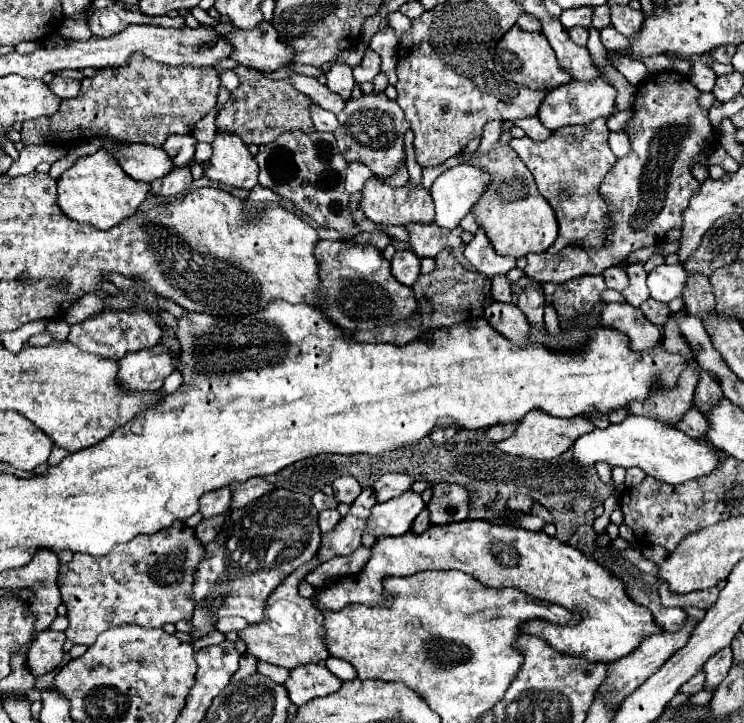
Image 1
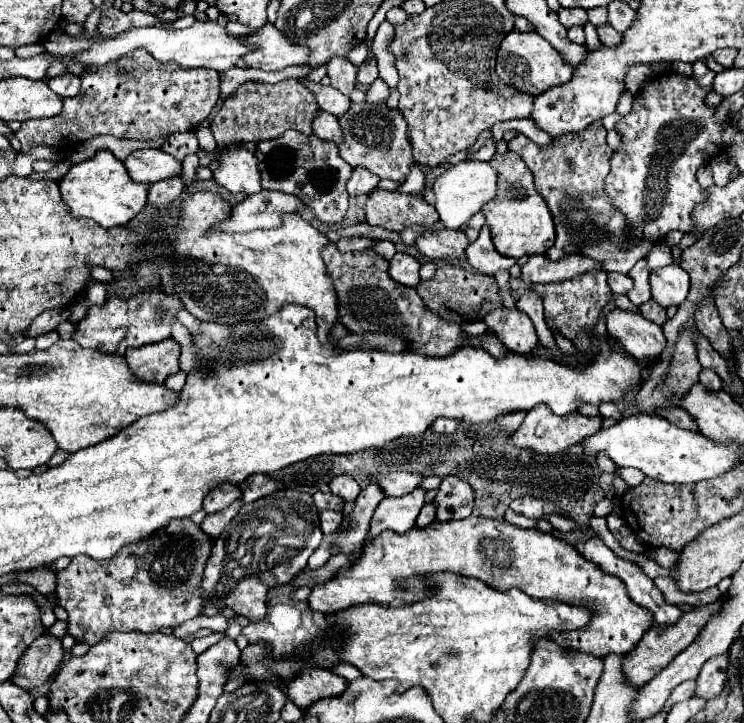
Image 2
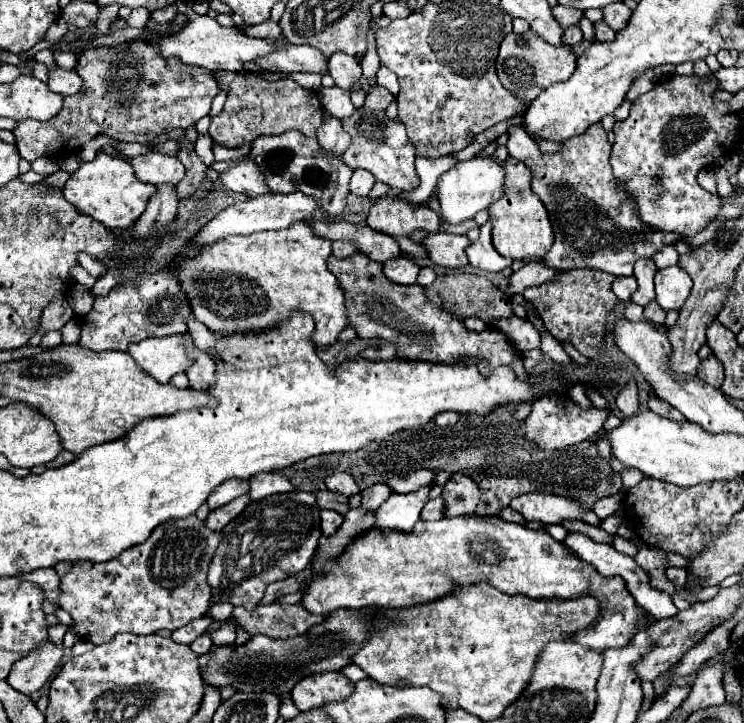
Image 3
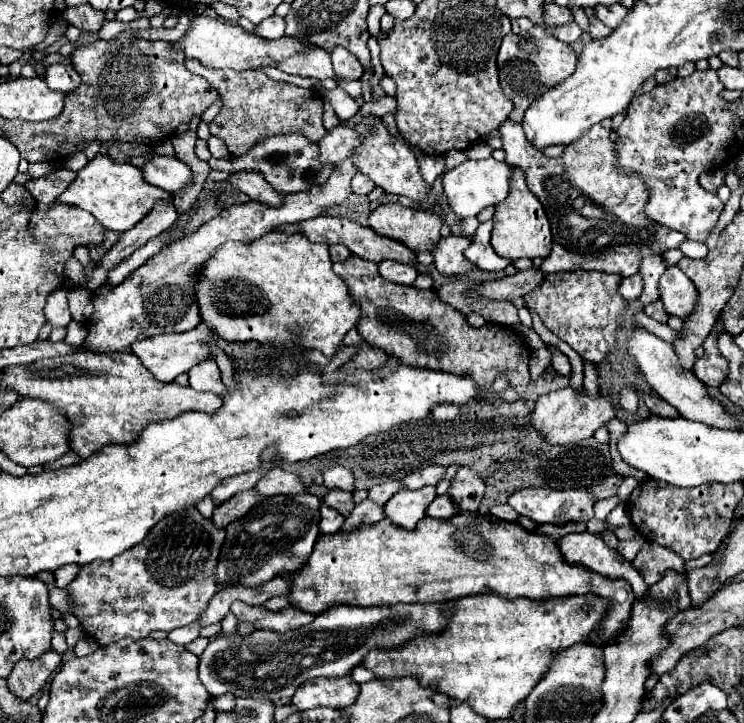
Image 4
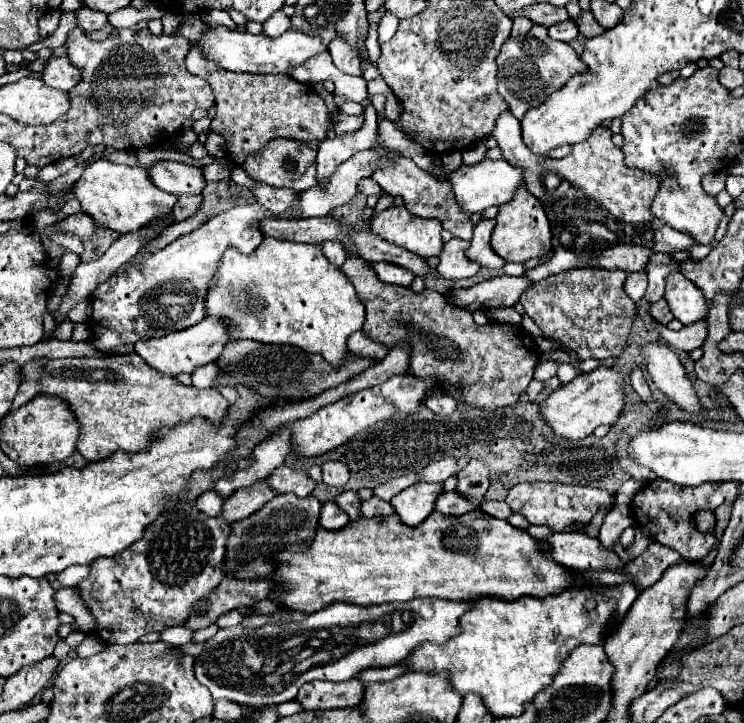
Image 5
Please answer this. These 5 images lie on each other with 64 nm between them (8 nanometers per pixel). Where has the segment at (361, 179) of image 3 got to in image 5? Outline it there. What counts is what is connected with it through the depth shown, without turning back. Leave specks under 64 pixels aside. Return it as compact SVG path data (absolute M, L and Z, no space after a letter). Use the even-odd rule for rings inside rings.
M362 178L358 182L358 192L362 192L364 196L370 196L370 194L378 194L378 196L384 196L382 188L372 180L372 178Z

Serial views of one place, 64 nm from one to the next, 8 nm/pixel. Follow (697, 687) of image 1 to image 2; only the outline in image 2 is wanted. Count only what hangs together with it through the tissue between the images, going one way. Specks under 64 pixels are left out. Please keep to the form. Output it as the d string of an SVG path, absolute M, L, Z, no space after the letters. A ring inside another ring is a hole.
M688 680L688 682L674 688L674 692L670 696L670 702L676 704L676 702L682 702L682 700L688 700L688 698L694 696L694 690L696 690L696 680Z

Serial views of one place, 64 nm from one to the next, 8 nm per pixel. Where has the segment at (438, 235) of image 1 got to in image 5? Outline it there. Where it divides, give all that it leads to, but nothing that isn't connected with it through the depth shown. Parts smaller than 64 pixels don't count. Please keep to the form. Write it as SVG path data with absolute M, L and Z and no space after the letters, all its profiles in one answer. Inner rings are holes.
M450 238L448 242L444 242L442 252L438 254L438 274L444 278L470 278L474 276L480 266L472 260L466 258L466 248L468 248L468 240L462 238Z

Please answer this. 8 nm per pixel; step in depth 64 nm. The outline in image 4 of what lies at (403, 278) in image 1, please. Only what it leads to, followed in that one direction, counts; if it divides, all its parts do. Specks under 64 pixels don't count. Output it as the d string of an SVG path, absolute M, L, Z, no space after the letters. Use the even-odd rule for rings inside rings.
M384 260L378 264L380 276L384 276L386 280L394 282L394 284L406 284L412 286L412 282L418 276L418 270L410 264L402 264L402 262L394 262L394 260Z

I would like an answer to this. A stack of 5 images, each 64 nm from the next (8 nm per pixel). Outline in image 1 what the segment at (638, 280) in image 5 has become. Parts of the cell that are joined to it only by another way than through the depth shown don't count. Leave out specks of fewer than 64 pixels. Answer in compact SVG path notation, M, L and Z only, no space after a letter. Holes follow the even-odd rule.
M610 266L610 268L606 268L602 272L602 276L604 276L606 286L612 288L612 290L622 292L628 286L628 276L626 276L626 272L624 272L622 266Z

